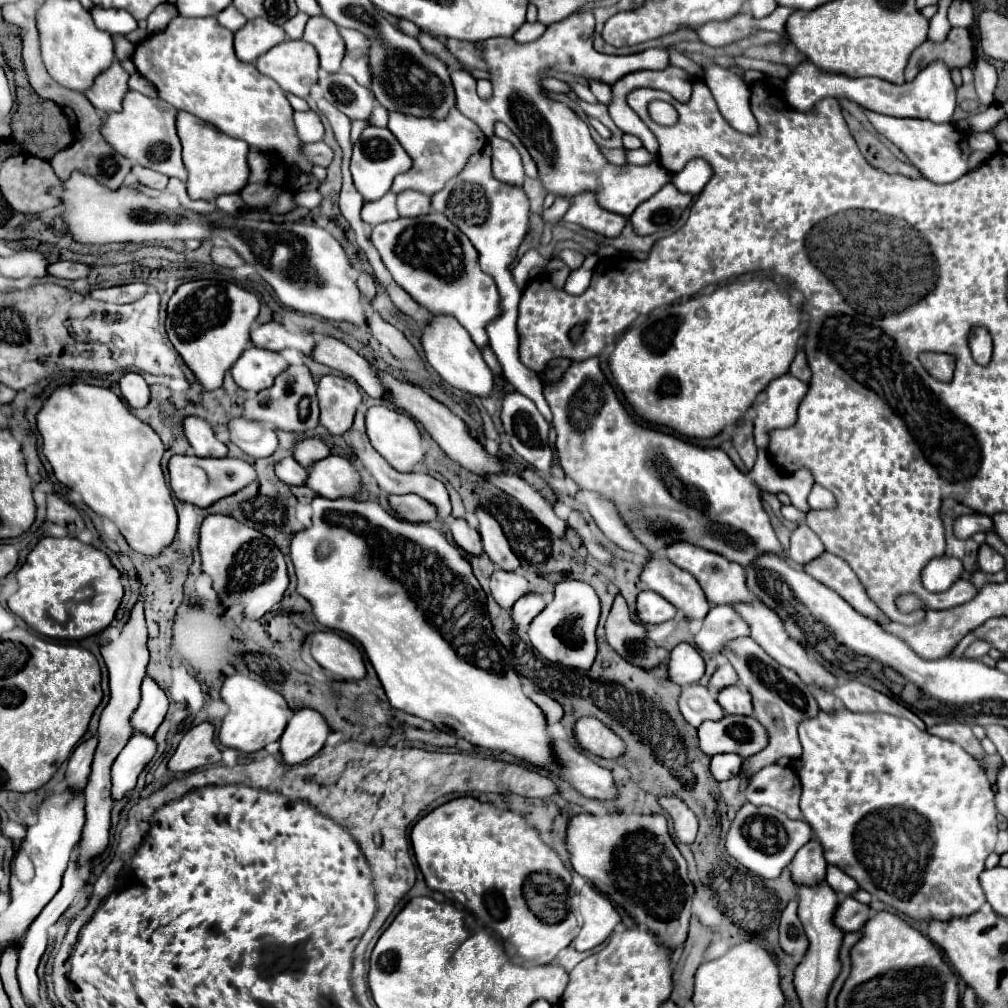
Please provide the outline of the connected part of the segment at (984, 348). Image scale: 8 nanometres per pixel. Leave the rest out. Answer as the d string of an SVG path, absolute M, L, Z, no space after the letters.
M975 328L971 332L969 342L971 342L971 352L975 362L981 366L987 366L991 362L993 345L991 336L985 334L985 328Z

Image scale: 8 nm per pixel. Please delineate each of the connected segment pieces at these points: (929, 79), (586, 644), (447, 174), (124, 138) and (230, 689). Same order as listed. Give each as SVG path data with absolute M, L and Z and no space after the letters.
M805 60L799 64L785 80L785 96L787 102L799 110L799 112L811 112L815 104L825 97L847 98L855 104L859 104L865 110L895 116L895 118L921 118L931 122L951 122L953 110L955 110L955 92L957 86L951 78L951 68L947 68L945 62L935 60L927 68L923 68L913 82L905 82L901 86L885 82L881 78L849 78L833 74L817 68L813 62Z
M579 580L559 582L553 602L547 604L545 610L529 624L529 638L547 660L563 666L569 666L569 662L573 662L573 668L589 670L597 656L595 628L599 624L599 614L599 596L589 584Z
M451 108L449 116L443 120L401 116L399 112L391 112L387 128L393 132L393 136L401 142L401 146L413 160L413 166L393 180L391 190L395 194L401 194L405 190L417 190L423 192L425 196L433 196L465 168L469 156L481 152L483 146L487 144L487 138L481 132L481 128L473 120L463 116L457 108Z
M129 90L123 100L123 110L111 112L107 116L103 124L103 136L121 156L131 160L133 164L151 168L169 178L175 176L181 182L185 182L188 173L181 160L181 144L175 130L175 118L177 118L177 108L173 108L171 104Z
M233 674L223 682L221 696L229 706L229 712L223 718L223 724L219 730L219 742L223 746L229 746L241 752L257 752L281 738L287 726L287 702L269 684L265 682L261 684L243 674Z

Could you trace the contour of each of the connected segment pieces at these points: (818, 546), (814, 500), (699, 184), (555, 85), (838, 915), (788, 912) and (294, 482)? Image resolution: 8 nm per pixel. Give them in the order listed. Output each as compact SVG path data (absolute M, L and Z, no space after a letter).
M799 526L793 534L791 534L791 548L789 548L789 558L799 564L799 566L805 566L809 564L811 560L819 558L821 554L825 552L825 546L823 542L819 540L819 536L809 530L807 526Z
M815 484L809 494L811 508L833 508L833 494L822 486Z
M697 158L697 160L691 160L681 172L673 174L671 182L685 194L691 194L691 196L697 196L705 184L709 182L709 176L711 176L711 168L705 160Z
M552 77L544 79L542 85L549 92L568 94L571 91L565 82Z
M849 896L839 904L835 912L835 924L843 928L843 932L859 932L869 920L869 910L871 908L867 904L861 904Z
M791 900L783 910L779 924L779 944L795 958L801 958L807 950L807 936L801 928L801 920L797 918L797 900Z
M285 458L285 460L277 462L275 472L289 486L303 486L307 480L307 470L295 458Z

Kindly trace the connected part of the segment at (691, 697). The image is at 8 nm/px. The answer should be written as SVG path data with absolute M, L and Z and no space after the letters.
M687 684L679 698L679 708L691 726L699 726L705 720L721 720L725 710L717 704L717 694L701 684Z

